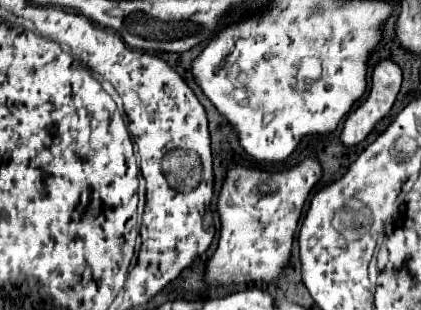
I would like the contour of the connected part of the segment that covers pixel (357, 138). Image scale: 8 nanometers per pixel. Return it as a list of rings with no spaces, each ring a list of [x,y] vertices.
[[[379,61],[373,71],[373,87],[367,101],[363,101],[351,115],[347,115],[341,143],[345,147],[359,145],[375,125],[391,111],[401,87],[401,69],[391,61]]]

